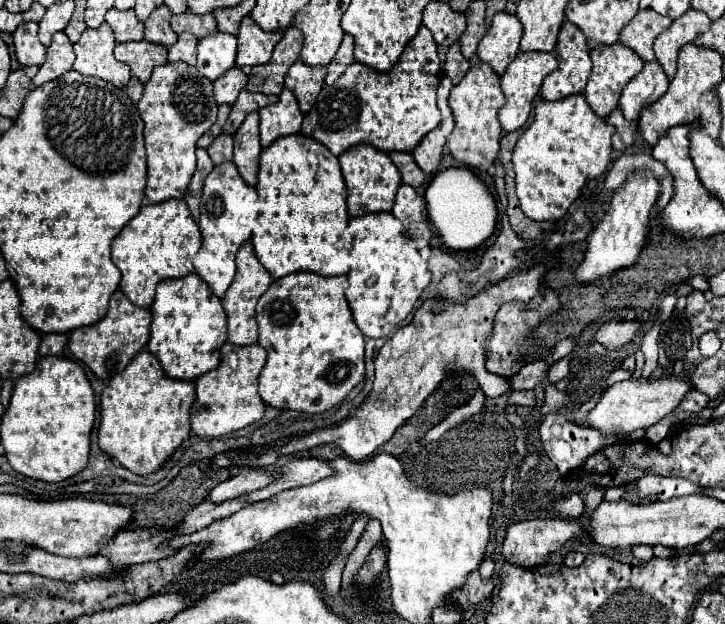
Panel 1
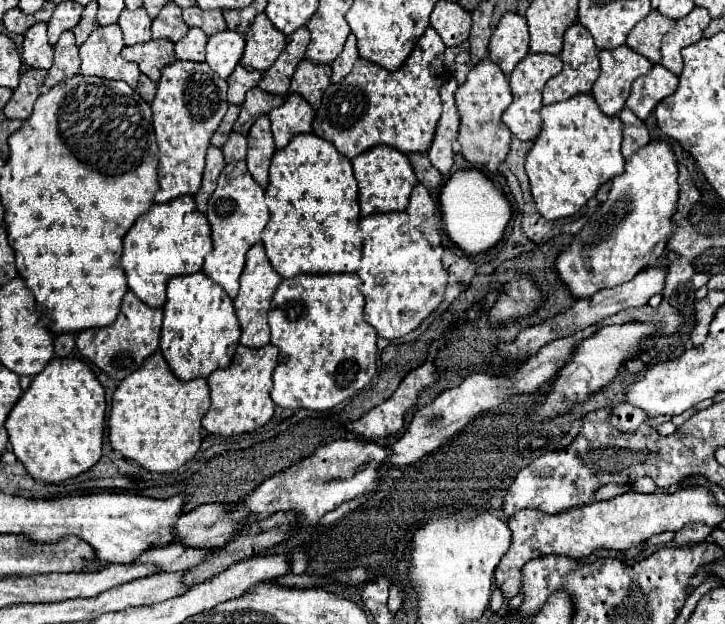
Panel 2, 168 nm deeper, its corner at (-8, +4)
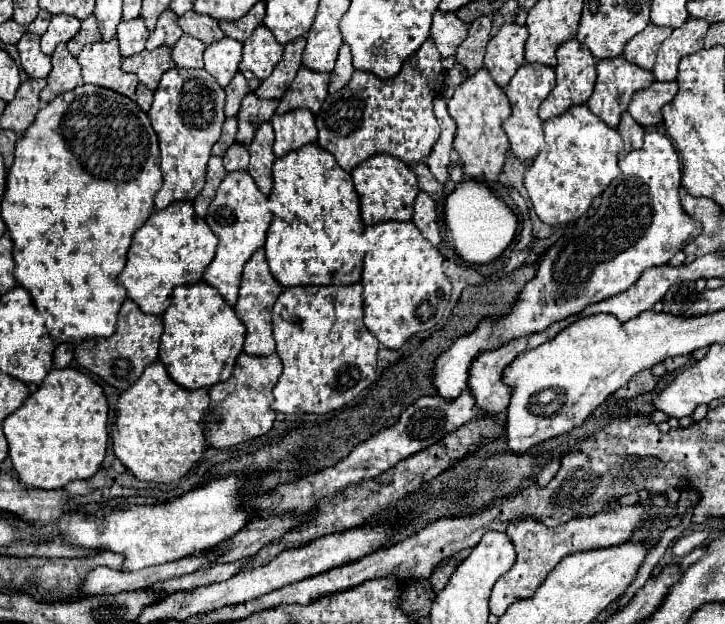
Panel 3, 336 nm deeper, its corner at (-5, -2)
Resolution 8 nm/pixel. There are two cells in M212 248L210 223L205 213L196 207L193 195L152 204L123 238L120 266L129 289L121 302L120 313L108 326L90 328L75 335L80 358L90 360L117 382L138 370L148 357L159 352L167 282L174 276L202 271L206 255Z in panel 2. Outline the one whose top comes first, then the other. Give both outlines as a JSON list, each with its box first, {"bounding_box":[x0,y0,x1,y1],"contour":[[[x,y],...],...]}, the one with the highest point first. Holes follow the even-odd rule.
[{"bounding_box":[120,195,212,308],"contour":[[[193,195],[180,196],[165,203],[155,203],[144,212],[123,238],[120,266],[124,270],[128,288],[137,298],[152,308],[163,308],[167,299],[167,282],[174,276],[194,274],[202,271],[206,255],[212,251],[210,223],[205,213],[196,207]]]},{"bounding_box":[75,289,163,382],"contour":[[[128,289],[116,320],[108,326],[80,331],[75,335],[75,347],[80,358],[90,360],[99,370],[119,382],[138,370],[148,357],[159,352],[162,324],[163,308],[152,308],[146,305]]]}]

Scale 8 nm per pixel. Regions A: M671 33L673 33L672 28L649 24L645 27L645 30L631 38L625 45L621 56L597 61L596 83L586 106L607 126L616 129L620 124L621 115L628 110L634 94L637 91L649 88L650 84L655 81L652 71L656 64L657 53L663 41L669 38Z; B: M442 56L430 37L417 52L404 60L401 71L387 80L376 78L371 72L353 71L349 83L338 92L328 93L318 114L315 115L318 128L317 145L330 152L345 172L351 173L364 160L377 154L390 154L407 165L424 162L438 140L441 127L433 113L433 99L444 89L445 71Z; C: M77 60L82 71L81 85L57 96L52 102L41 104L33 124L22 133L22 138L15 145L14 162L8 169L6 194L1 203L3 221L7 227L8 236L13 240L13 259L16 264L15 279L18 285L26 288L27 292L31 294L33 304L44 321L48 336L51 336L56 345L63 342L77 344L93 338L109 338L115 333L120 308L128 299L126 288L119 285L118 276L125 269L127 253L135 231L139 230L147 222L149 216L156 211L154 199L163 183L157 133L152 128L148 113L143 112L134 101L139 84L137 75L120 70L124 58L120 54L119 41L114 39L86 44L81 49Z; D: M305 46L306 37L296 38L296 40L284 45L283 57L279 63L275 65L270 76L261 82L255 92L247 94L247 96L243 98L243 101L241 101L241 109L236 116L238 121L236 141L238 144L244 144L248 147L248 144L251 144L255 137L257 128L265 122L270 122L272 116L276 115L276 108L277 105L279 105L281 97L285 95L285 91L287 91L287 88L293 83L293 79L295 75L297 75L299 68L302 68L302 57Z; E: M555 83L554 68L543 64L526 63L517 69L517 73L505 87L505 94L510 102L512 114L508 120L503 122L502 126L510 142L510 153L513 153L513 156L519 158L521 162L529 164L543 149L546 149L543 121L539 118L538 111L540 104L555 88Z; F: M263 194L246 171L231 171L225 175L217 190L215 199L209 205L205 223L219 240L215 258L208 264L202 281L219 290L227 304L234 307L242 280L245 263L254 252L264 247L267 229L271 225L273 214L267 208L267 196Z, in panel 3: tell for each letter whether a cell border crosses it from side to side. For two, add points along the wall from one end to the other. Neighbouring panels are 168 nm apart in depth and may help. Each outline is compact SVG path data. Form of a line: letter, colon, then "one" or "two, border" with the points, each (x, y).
A: two, border (622, 55), (638, 67), (651, 71)
B: one
C: two, border (82, 83), (106, 87), (133, 99)
D: two, border (252, 92), (261, 98), (279, 99)
E: one
F: one

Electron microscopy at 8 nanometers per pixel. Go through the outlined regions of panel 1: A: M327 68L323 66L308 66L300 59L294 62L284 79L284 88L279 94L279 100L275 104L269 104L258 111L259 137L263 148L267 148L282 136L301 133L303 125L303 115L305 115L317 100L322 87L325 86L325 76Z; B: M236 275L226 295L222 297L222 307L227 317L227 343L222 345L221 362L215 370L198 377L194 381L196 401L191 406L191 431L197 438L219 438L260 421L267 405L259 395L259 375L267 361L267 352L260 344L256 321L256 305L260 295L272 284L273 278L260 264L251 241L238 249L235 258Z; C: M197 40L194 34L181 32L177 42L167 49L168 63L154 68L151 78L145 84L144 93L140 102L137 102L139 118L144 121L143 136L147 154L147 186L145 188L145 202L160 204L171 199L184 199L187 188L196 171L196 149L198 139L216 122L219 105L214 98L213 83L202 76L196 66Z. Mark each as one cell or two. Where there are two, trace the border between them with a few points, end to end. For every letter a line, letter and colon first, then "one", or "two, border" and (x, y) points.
A: two, border (285, 87), (292, 92), (298, 108), (303, 114)
B: two, border (227, 343), (234, 343), (236, 345), (257, 343)
C: two, border (168, 63), (183, 61), (194, 66)

